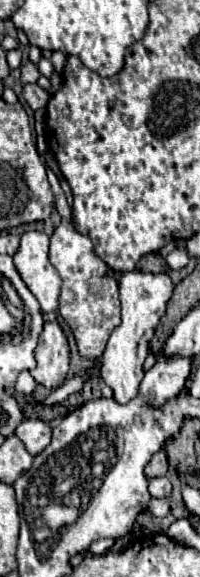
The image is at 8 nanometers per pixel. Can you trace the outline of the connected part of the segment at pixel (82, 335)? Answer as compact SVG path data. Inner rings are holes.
M47 165L46 172L56 199L56 209L62 219L62 224L50 236L50 262L62 278L60 314L74 330L74 338L80 354L86 358L100 358L112 330L120 322L118 282L114 278L114 272L110 272L108 264L102 258L98 258L98 254L94 254L94 244L90 242L90 238L74 228L71 209L59 180Z

